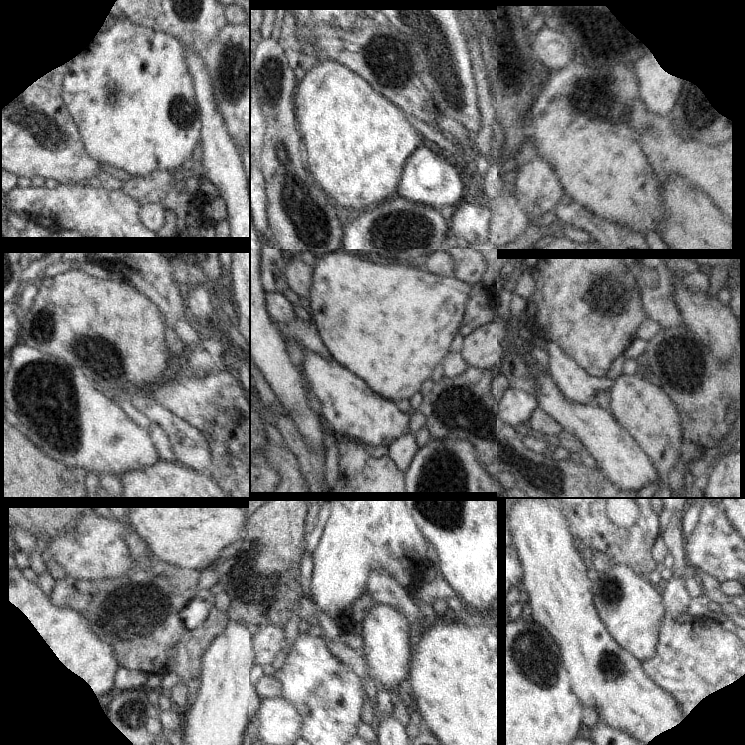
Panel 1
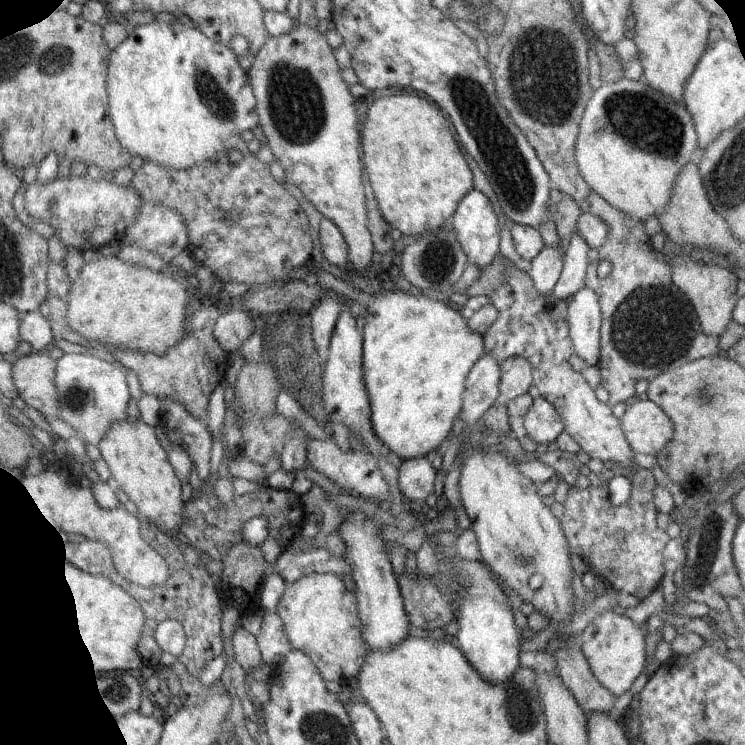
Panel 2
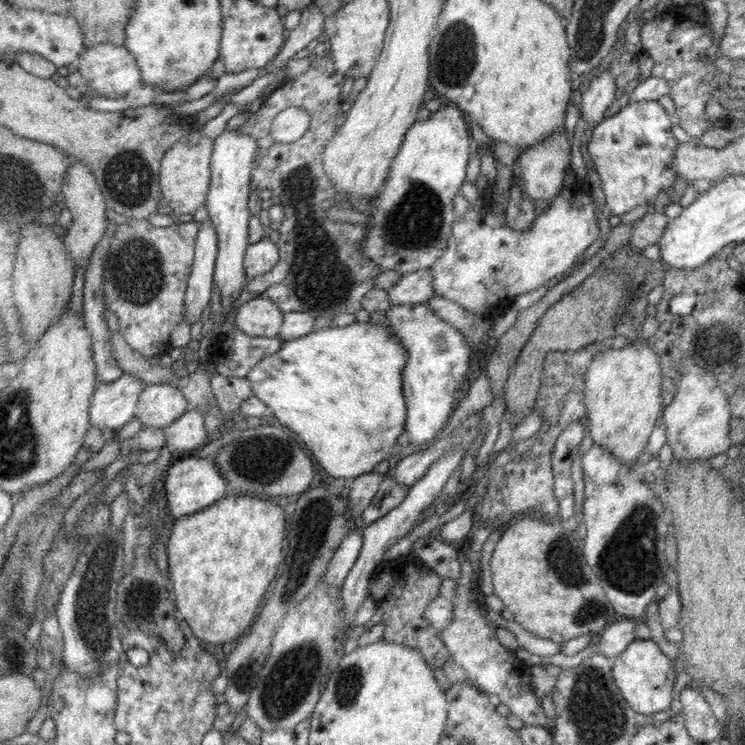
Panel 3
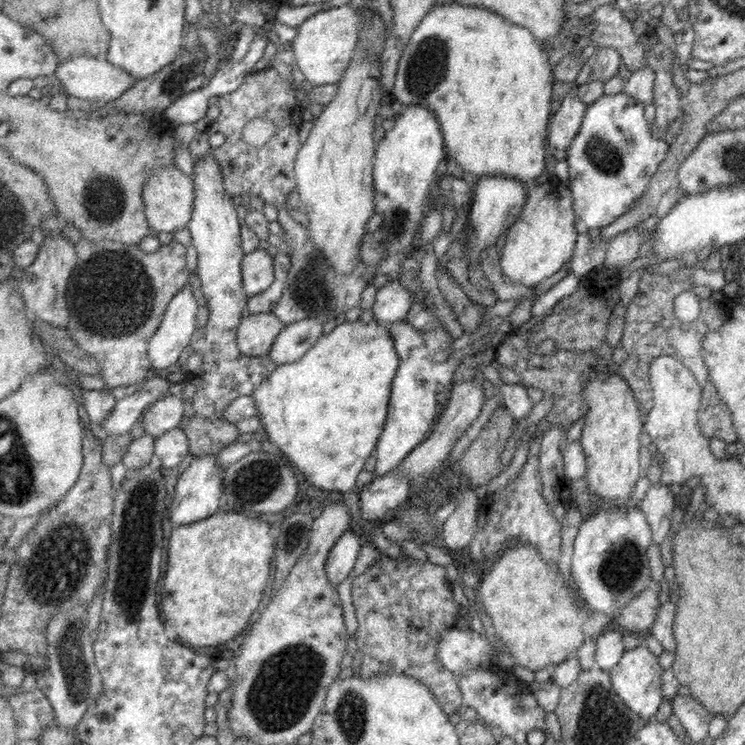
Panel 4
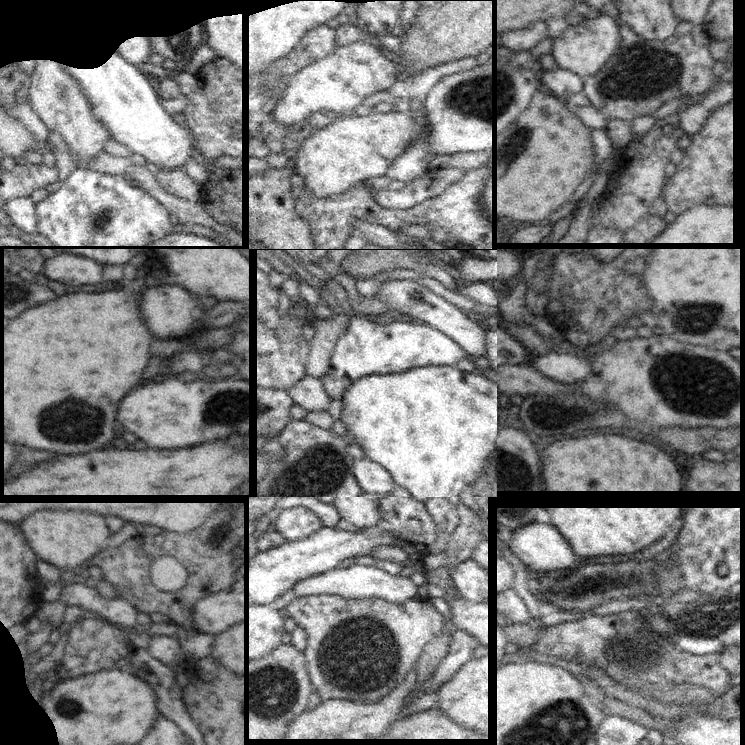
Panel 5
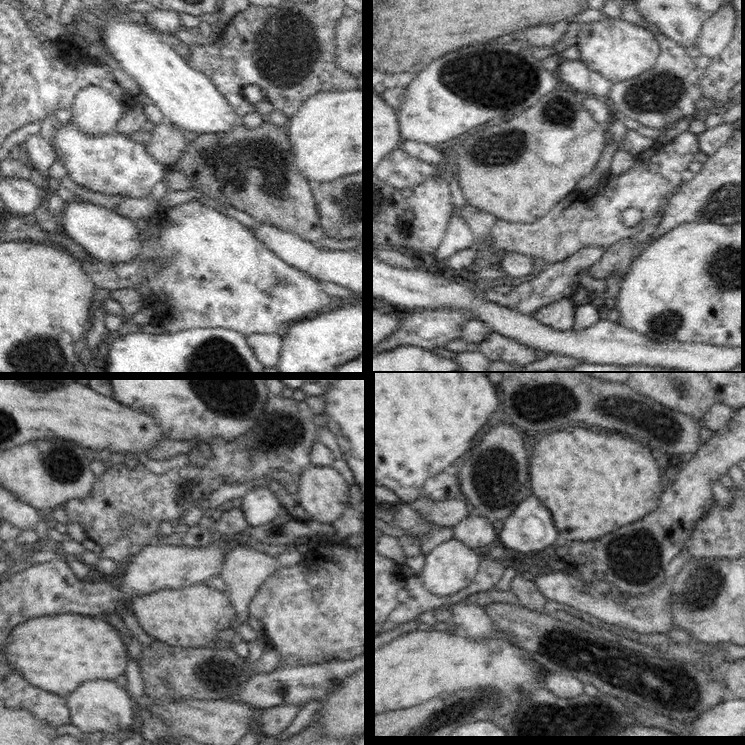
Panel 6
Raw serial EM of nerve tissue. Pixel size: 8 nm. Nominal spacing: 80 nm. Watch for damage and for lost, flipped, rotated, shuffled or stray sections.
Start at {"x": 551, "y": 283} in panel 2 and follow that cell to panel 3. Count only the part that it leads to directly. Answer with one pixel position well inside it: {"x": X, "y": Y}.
{"x": 157, "y": 406}

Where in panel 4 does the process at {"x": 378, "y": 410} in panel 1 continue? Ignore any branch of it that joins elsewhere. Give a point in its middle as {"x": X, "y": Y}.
{"x": 412, "y": 404}

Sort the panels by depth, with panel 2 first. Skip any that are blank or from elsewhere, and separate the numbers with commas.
2, 4, 5, 3, 1, 6

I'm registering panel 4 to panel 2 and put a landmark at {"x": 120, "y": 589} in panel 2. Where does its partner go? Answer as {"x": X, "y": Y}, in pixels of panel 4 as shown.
{"x": 704, "y": 375}

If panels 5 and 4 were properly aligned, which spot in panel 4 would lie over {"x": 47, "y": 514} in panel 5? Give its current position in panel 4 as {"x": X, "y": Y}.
{"x": 346, "y": 31}

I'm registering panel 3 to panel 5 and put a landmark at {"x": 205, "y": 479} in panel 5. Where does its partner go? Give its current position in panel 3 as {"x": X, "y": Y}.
{"x": 359, "y": 173}

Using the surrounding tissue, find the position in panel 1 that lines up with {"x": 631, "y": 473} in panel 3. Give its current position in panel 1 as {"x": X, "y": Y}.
{"x": 102, "y": 459}

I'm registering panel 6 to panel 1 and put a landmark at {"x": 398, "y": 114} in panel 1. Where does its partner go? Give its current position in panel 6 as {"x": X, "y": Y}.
{"x": 587, "y": 533}

